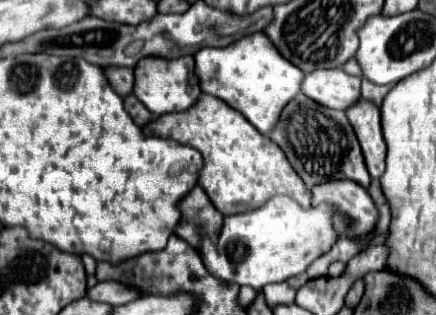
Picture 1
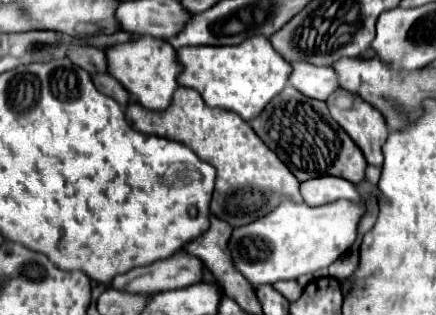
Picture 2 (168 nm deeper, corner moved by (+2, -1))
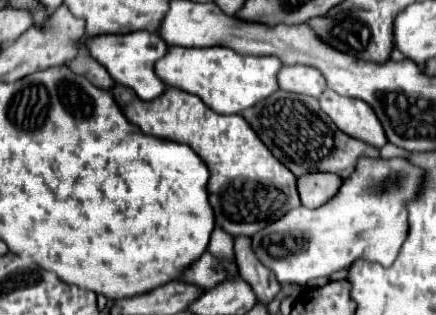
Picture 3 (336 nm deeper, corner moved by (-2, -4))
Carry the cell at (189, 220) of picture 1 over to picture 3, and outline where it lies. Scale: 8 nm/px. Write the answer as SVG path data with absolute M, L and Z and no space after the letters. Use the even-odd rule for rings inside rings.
M216 228L208 246L208 252L216 258L234 258L234 240L230 234L226 234L224 230Z

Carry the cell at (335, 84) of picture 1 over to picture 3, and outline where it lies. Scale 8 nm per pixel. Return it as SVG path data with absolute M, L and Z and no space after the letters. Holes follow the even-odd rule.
M282 66L278 72L278 86L286 92L308 94L318 98L326 90L324 76L312 66Z

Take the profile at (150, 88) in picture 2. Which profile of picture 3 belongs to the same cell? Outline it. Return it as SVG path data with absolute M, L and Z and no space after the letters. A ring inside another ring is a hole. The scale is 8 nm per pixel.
M130 32L124 36L90 36L86 38L88 54L96 58L112 76L114 82L132 88L140 100L154 100L164 92L164 82L154 74L154 64L168 52L168 44L158 34L150 32Z

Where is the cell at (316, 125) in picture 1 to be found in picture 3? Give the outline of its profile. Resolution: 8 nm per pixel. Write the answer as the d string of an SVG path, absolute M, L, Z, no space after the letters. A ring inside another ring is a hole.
M274 92L266 100L258 102L252 108L242 112L244 120L258 134L258 138L268 146L268 150L294 174L302 176L304 172L332 172L340 178L348 178L360 156L380 156L380 150L372 144L364 144L344 132L322 112L320 104L312 96L292 94L292 92Z

